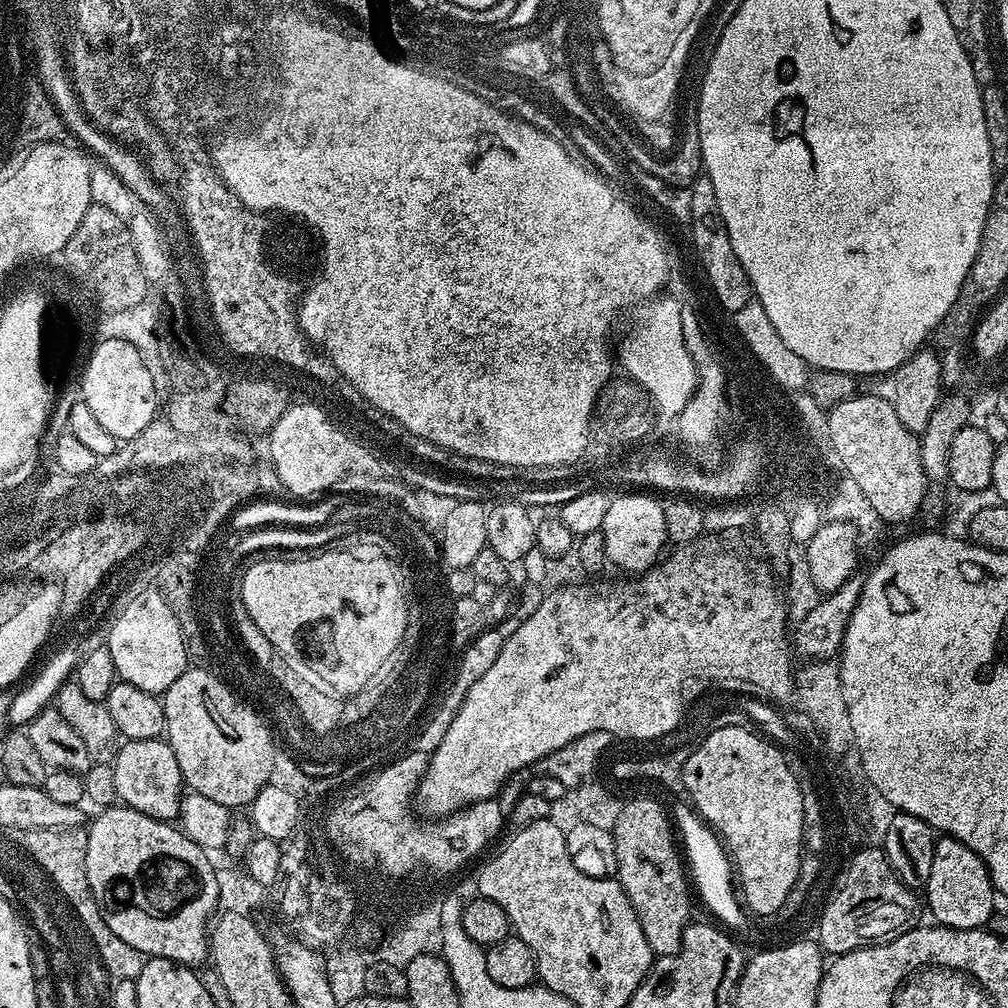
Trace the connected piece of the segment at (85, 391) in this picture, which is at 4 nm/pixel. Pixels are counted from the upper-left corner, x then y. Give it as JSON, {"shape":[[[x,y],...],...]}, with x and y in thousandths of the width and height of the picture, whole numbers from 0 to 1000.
{"shape":[[[123,337],[101,338],[90,346],[87,361],[82,362],[81,396],[89,403],[98,421],[109,427],[117,438],[132,437],[157,412],[149,370],[141,363],[137,348]]]}

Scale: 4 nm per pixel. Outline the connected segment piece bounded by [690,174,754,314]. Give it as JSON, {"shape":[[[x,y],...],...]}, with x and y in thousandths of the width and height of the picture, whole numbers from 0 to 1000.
{"shape":[[[694,173],[685,184],[685,212],[687,213],[686,234],[689,253],[698,261],[698,270],[706,281],[706,290],[710,298],[722,309],[729,312],[748,296],[746,281],[740,276],[740,268],[736,268],[736,260],[728,252],[728,244],[724,244],[724,232],[720,228],[720,220],[716,220],[716,208],[712,208],[712,195],[708,192],[708,181],[700,173]]]}

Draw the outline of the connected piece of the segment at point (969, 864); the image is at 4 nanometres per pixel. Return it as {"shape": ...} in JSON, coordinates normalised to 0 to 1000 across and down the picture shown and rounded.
{"shape":[[[934,828],[927,839],[927,856],[923,859],[923,871],[915,882],[921,888],[921,901],[930,918],[950,923],[976,921],[985,905],[989,904],[990,886],[980,866],[980,861],[954,835],[944,829]]]}

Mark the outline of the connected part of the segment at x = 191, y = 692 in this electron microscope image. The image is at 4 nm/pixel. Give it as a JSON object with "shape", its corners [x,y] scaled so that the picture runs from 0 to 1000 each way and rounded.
{"shape":[[[188,661],[172,679],[161,688],[165,720],[163,725],[167,739],[177,752],[179,773],[189,785],[209,792],[227,804],[249,799],[251,792],[265,781],[264,771],[270,759],[270,739],[258,716],[249,706],[239,702],[210,671],[193,661]]]}

